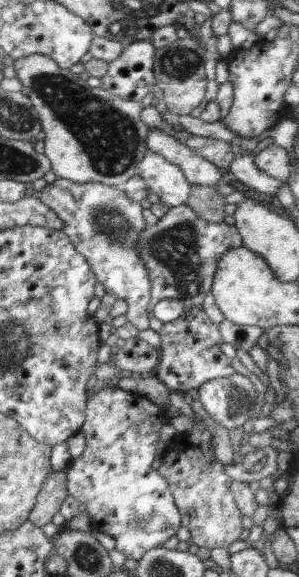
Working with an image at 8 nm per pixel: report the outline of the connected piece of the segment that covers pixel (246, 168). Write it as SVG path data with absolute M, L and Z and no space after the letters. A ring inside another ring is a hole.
M236 149L233 161L228 165L229 171L233 177L246 185L267 195L277 196L277 193L283 182L279 179L273 179L271 175L261 171L255 164L255 154L252 151Z

